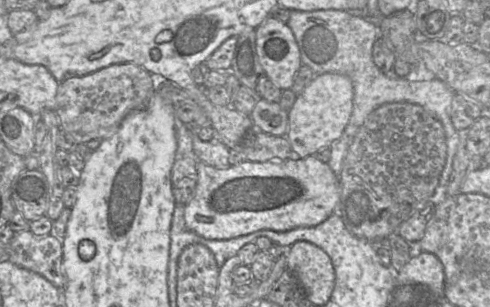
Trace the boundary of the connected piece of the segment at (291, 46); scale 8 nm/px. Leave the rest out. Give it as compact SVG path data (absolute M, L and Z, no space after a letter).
M268 16L256 28L256 50L266 76L279 89L290 89L302 65L295 36L287 25Z

